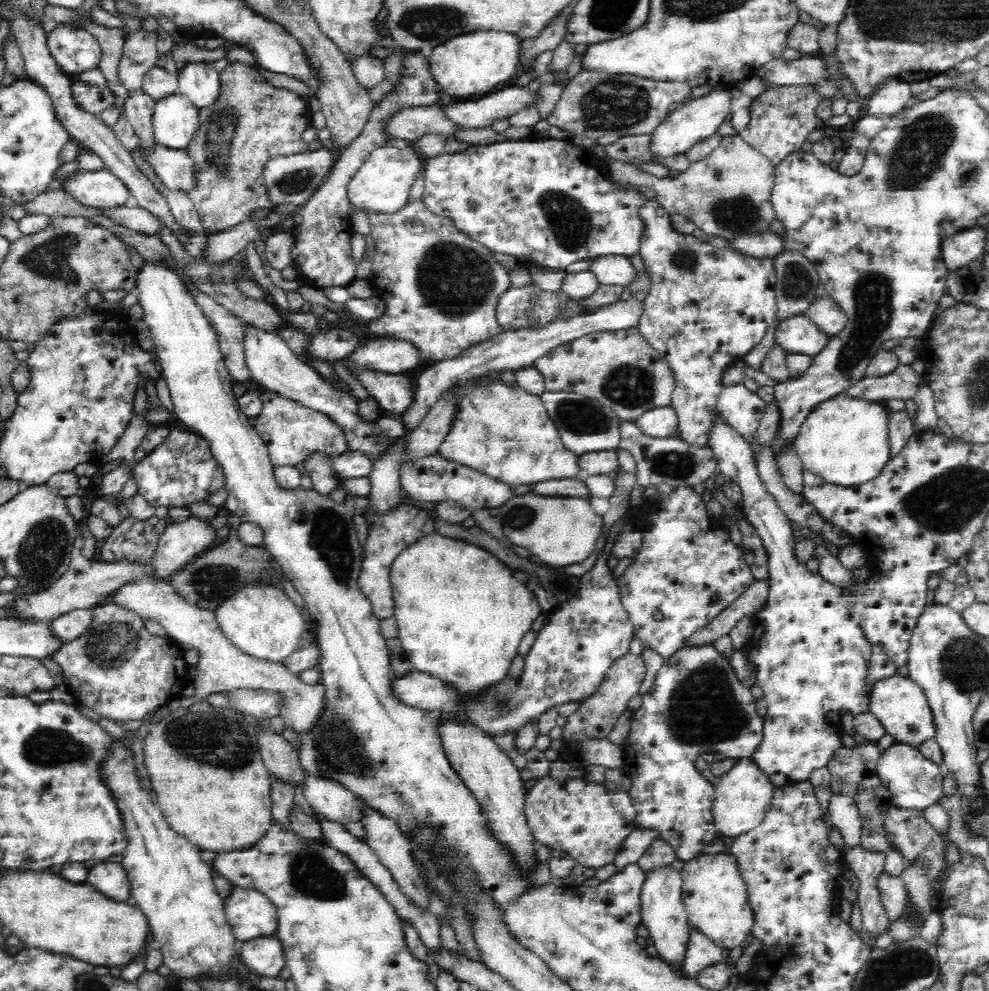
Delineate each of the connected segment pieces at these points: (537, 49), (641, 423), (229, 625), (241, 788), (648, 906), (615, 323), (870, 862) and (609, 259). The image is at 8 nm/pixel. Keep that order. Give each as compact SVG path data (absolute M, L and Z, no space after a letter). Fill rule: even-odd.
M574 3L565 6L554 18L551 18L535 37L523 39L523 53L519 68L527 71L526 64L528 64L528 60L536 58L546 50L553 51L565 39L566 28L568 20L572 16Z
M672 405L651 408L642 414L635 424L640 430L654 438L668 438L675 434L679 426L679 417Z
M244 583L233 590L214 610L215 618L224 637L237 648L254 658L281 663L300 647L303 623L298 606L274 584Z
M207 701L192 704L190 707L179 707L178 709L171 709L171 712L161 722L152 726L150 731L144 738L144 758L145 766L149 776L152 776L152 784L158 792L159 808L162 808L162 814L168 820L169 827L186 838L198 849L212 850L217 853L228 853L236 850L248 850L259 842L270 830L273 824L272 818L272 799L271 799L271 785L272 780L269 777L269 772L263 764L261 755L259 754L258 732L255 727L246 722L240 713L227 708L214 707Z
M677 865L656 868L654 872L648 873L647 881L641 895L642 924L648 929L649 936L654 941L652 949L655 955L666 964L682 966L690 942L690 925L687 919L687 912L682 901L682 879Z
M633 298L627 300L618 300L618 302L600 307L592 313L584 313L568 317L567 319L554 319L546 324L542 323L533 327L507 329L502 333L479 342L463 353L456 355L456 358L444 359L438 362L427 363L420 369L418 380L415 383L414 404L407 410L407 414L402 416L403 422L410 431L422 422L427 408L436 402L439 394L448 387L458 384L459 381L466 381L468 378L476 375L483 375L489 372L501 372L504 370L518 370L534 364L536 359L544 356L549 350L560 346L565 342L582 338L592 332L614 332L616 330L626 330L633 326L638 326L641 314L643 312L643 302L638 302Z
M844 845L842 848L843 860L853 870L858 879L858 899L862 915L862 930L868 934L863 941L866 946L874 949L876 938L888 931L890 923L885 913L880 892L878 878L885 873L886 850L874 851L862 849L862 845L854 848Z
M609 255L592 258L587 272L594 275L598 285L622 287L628 286L636 278L637 273L630 257Z

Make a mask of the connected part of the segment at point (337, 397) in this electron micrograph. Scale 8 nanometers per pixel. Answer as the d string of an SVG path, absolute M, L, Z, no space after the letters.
M249 324L244 326L244 331L246 331L244 354L251 380L256 380L269 391L294 400L310 410L322 412L341 429L350 450L365 454L373 462L379 461L388 450L392 449L392 446L396 446L395 438L386 437L376 430L378 422L376 419L364 419L361 416L359 399L354 397L352 392L328 381L312 365L300 360L278 332L262 332L262 330L252 328Z

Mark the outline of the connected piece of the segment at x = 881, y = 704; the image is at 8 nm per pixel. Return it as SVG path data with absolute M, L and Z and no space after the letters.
M896 672L878 680L868 695L869 711L876 716L895 742L917 747L924 739L935 736L932 711L924 692L909 677Z

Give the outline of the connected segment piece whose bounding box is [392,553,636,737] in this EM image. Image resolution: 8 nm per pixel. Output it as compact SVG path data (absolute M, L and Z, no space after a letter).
M598 554L598 558L592 568L582 576L580 592L570 601L556 606L553 615L547 619L544 627L537 633L536 641L525 659L522 676L518 680L508 678L500 686L488 692L482 699L476 701L464 701L454 695L441 681L430 677L430 674L411 670L401 678L392 681L392 697L406 706L414 706L419 710L436 711L448 710L470 717L472 723L482 728L490 736L501 736L508 732L517 732L529 720L537 721L546 710L564 704L566 702L580 702L596 692L597 687L604 681L608 669L622 656L629 653L630 642L636 637L635 627L627 614L627 610L621 603L621 594L616 579L613 577L607 564L607 554Z

